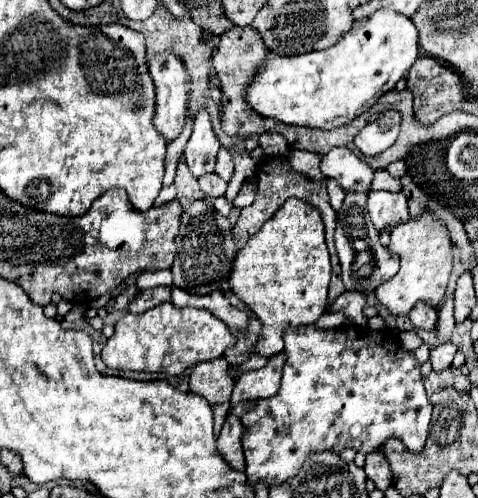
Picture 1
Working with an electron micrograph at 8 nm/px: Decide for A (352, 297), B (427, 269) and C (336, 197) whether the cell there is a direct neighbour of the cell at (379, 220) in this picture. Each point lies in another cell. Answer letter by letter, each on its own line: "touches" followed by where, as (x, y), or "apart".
A: apart
B: touches (401, 221)
C: apart

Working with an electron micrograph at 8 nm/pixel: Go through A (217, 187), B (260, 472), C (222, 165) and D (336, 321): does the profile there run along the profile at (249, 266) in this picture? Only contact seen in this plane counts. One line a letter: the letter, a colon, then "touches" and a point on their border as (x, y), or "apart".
A: apart
B: touches (292, 327)
C: apart
D: touches (320, 316)

